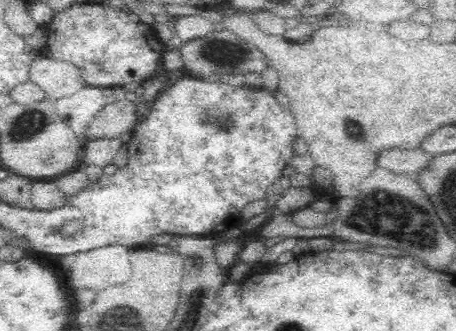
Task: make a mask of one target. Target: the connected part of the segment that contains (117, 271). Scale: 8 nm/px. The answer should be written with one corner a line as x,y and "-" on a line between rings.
103,245
73,254
65,269
75,290
102,290
115,283
127,281
132,274
130,257
133,246

